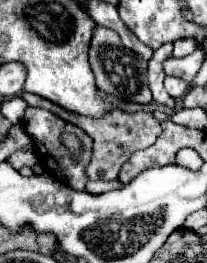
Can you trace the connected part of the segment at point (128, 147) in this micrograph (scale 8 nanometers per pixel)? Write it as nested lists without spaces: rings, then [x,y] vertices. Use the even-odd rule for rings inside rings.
[[[23,91],[21,93],[21,99],[25,99],[27,105],[33,105],[33,107],[41,107],[41,109],[49,109],[51,113],[59,113],[59,117],[67,123],[73,123],[77,125],[79,129],[83,129],[91,139],[93,139],[93,155],[91,155],[91,163],[87,165],[85,173],[87,173],[87,179],[89,181],[97,181],[97,179],[117,179],[117,173],[121,169],[121,165],[127,161],[127,157],[137,151],[137,149],[145,149],[149,145],[155,143],[157,135],[161,133],[161,125],[159,121],[155,121],[149,113],[145,111],[139,111],[139,113],[123,113],[119,109],[115,111],[109,111],[105,113],[103,117],[95,119],[95,117],[85,117],[85,115],[77,115],[77,113],[71,113],[55,103],[51,103],[49,99],[43,99],[39,95],[33,95],[33,93],[27,93]]]

